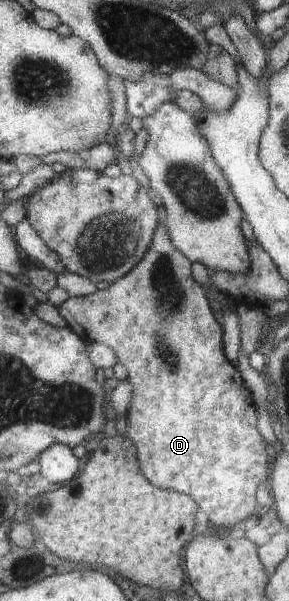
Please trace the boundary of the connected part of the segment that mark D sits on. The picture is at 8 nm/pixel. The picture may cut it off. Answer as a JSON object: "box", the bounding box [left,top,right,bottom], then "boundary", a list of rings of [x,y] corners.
{"box":[58,223,270,532],"boundary":[[[159,223],[151,248],[148,249],[143,260],[126,277],[122,277],[119,281],[114,281],[108,288],[96,291],[94,294],[69,297],[58,307],[60,314],[66,319],[68,327],[75,331],[76,334],[79,334],[84,342],[91,344],[97,342],[114,348],[120,364],[126,366],[126,370],[130,374],[128,378],[130,378],[132,388],[134,388],[134,396],[132,396],[130,410],[128,410],[128,422],[130,422],[128,436],[132,438],[132,442],[138,448],[140,466],[142,466],[146,478],[158,488],[170,488],[170,490],[178,490],[182,494],[192,496],[198,502],[200,510],[206,512],[206,516],[210,516],[210,522],[214,526],[218,526],[218,531],[224,530],[224,526],[226,526],[224,532],[239,531],[240,522],[248,520],[258,508],[256,492],[258,492],[260,484],[264,484],[268,480],[268,476],[270,476],[270,470],[268,470],[268,462],[270,460],[268,460],[264,438],[262,438],[262,434],[258,430],[258,412],[256,412],[257,408],[254,406],[254,400],[252,400],[252,392],[246,388],[246,382],[244,382],[240,370],[234,368],[228,362],[228,358],[226,358],[224,346],[222,346],[224,330],[222,330],[222,325],[218,324],[218,320],[214,318],[214,310],[212,310],[210,300],[208,300],[208,290],[199,282],[196,282],[193,276],[193,262],[172,242],[167,226],[164,223]]]}

